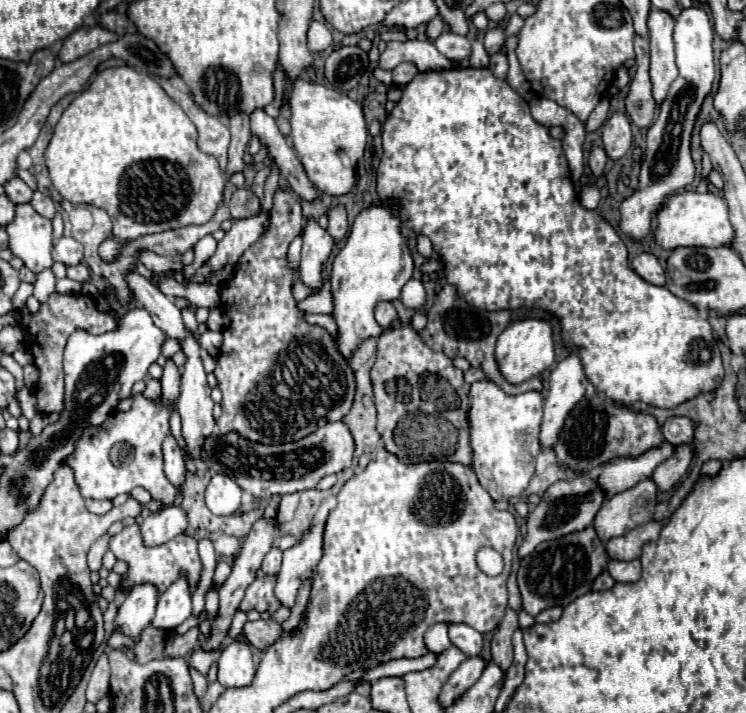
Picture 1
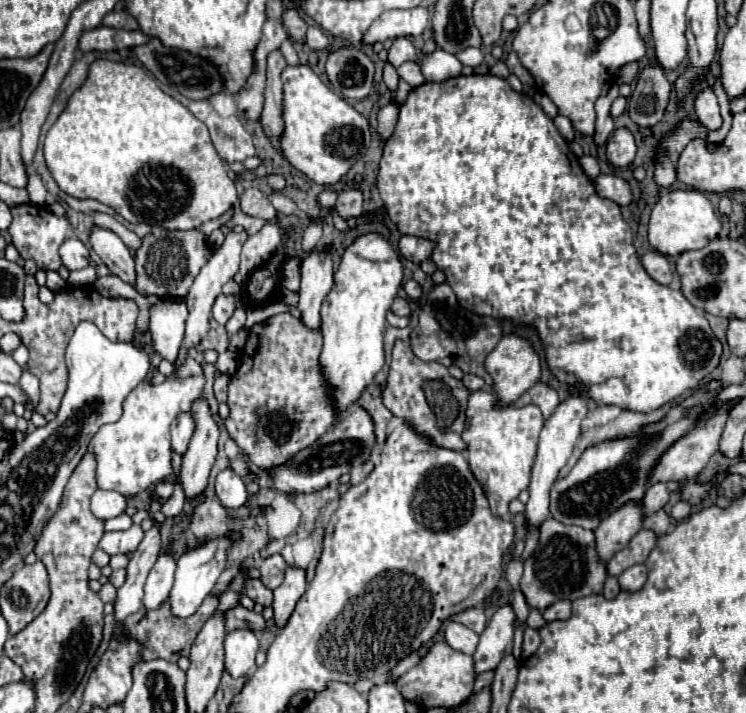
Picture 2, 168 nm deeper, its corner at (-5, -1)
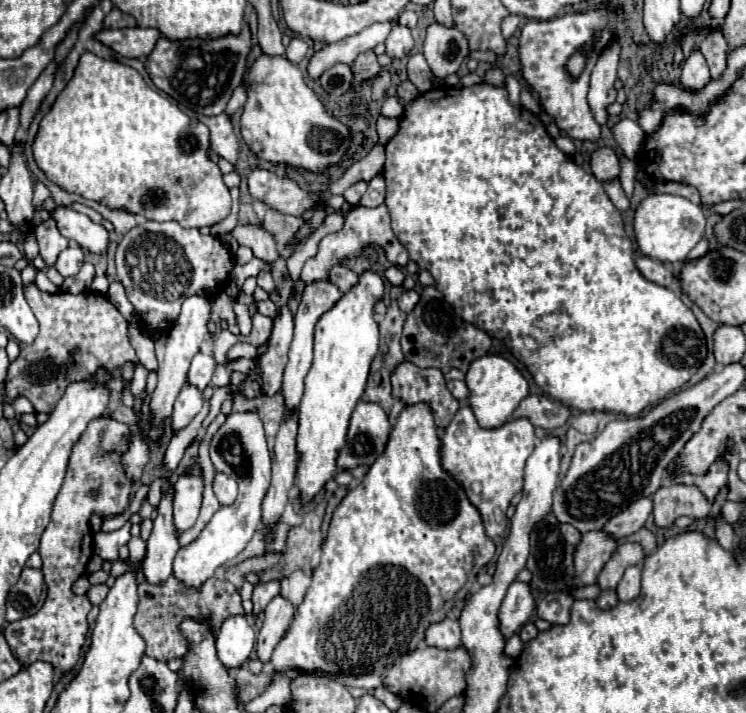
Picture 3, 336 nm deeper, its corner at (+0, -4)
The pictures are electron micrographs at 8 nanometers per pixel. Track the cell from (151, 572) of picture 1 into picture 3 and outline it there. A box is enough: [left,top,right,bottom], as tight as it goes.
[94,522,130,560]

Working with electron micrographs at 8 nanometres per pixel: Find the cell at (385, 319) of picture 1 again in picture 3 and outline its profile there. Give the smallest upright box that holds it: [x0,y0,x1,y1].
[398,290,418,312]

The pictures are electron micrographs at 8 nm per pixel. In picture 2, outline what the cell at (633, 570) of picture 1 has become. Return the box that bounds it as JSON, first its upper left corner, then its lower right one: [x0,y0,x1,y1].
[619,565,647,591]

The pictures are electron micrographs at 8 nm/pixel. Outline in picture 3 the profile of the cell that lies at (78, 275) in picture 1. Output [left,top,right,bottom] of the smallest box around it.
[60,264,94,292]

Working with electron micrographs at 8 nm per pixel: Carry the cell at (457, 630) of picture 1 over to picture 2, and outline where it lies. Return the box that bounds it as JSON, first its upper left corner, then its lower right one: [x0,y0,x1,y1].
[445,621,479,655]

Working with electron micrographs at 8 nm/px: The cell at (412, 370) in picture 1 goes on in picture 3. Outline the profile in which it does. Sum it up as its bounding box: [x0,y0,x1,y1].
[392,360,460,428]

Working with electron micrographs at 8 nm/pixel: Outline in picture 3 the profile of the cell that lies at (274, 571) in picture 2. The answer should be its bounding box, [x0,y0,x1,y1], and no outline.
[252,580,280,614]

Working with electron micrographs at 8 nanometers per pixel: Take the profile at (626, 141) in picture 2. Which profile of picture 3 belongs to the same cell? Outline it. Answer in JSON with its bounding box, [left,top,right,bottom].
[590,148,620,182]

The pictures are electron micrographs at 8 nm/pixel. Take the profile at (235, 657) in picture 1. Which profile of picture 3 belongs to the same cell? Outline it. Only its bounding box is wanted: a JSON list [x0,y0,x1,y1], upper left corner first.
[216,616,256,670]

